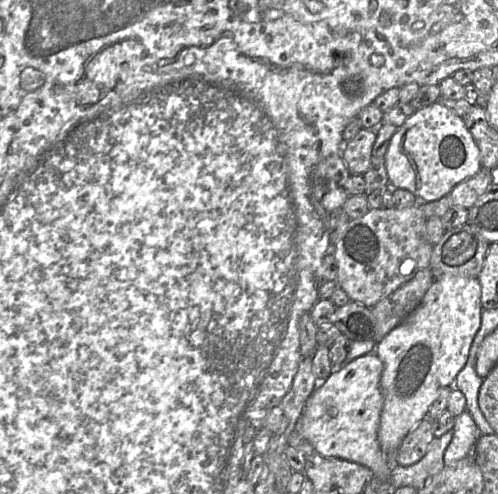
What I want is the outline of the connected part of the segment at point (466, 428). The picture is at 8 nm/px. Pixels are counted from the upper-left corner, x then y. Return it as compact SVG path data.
M468 411L456 417L453 437L444 453L445 466L452 466L457 461L471 456L478 438L482 434Z

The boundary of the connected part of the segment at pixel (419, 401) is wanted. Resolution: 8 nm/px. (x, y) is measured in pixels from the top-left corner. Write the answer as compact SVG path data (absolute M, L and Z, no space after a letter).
M445 274L435 280L420 305L397 327L377 342L375 353L383 362L380 387L383 407L378 438L381 450L391 458L405 436L423 419L442 389L450 387L467 363L473 339L481 326L481 285L477 278Z

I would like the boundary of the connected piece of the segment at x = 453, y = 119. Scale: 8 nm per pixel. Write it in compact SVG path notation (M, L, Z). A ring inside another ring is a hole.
M438 101L415 110L397 128L389 142L384 164L389 185L408 190L421 203L447 196L458 183L481 168L479 148L463 119Z

